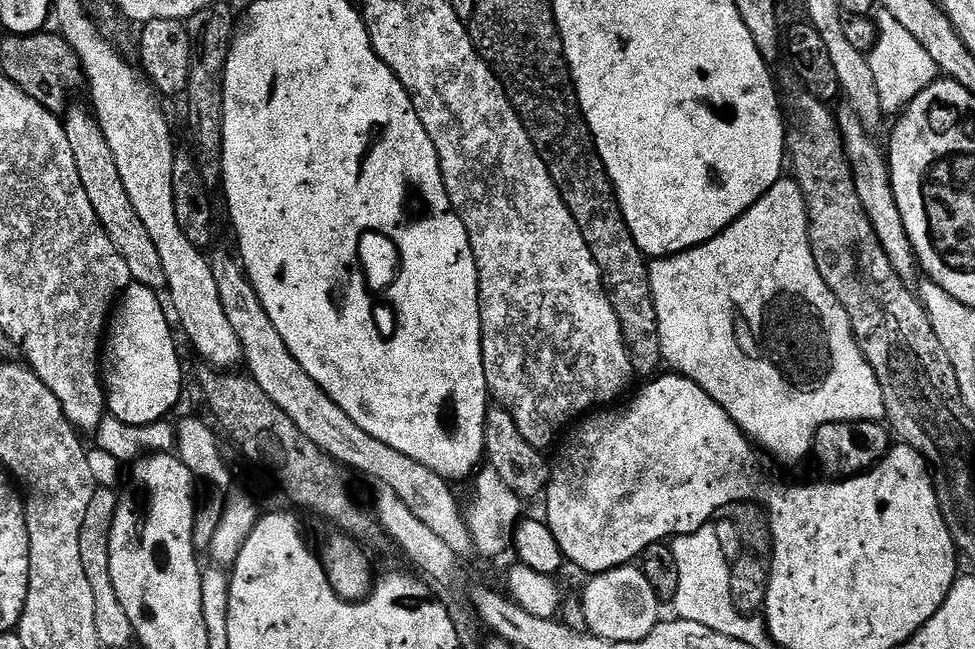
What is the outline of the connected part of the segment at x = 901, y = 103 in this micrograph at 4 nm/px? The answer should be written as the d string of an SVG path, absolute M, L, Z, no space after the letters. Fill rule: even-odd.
M880 10L875 13L874 21L880 27L876 36L876 45L872 52L867 53L868 62L874 74L874 82L880 91L881 102L884 106L903 110L908 107L922 90L926 90L938 78L938 69L934 58L926 54L925 48L918 43L909 32L894 18L894 14Z

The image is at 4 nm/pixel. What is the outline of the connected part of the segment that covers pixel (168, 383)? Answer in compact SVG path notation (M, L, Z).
M139 282L129 284L119 297L118 307L111 313L106 343L102 348L102 383L106 408L111 419L113 416L124 424L151 426L163 421L167 417L164 415L175 406L176 399L180 396L180 379L184 372L180 369L180 356L176 353L176 340L172 337L173 325L166 308L165 312L155 290Z

